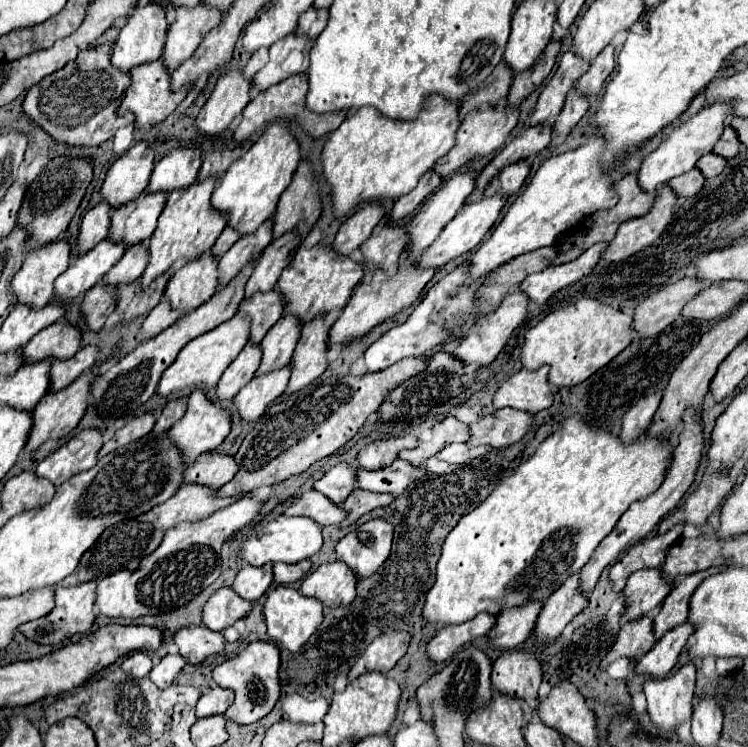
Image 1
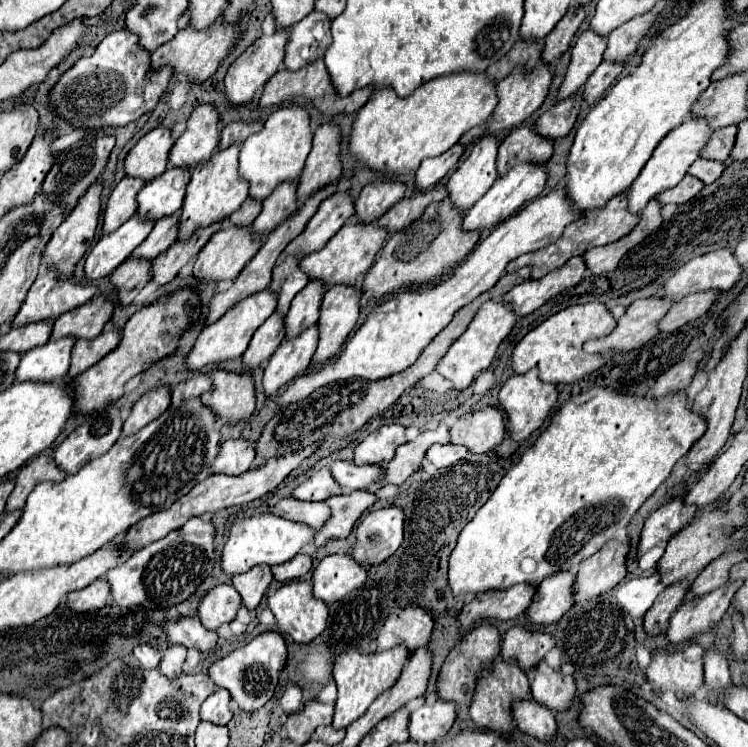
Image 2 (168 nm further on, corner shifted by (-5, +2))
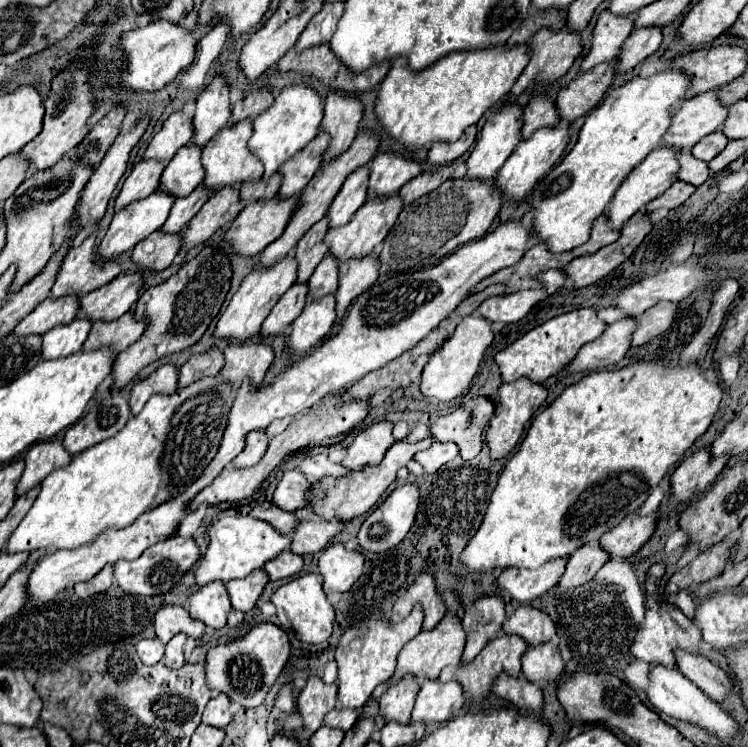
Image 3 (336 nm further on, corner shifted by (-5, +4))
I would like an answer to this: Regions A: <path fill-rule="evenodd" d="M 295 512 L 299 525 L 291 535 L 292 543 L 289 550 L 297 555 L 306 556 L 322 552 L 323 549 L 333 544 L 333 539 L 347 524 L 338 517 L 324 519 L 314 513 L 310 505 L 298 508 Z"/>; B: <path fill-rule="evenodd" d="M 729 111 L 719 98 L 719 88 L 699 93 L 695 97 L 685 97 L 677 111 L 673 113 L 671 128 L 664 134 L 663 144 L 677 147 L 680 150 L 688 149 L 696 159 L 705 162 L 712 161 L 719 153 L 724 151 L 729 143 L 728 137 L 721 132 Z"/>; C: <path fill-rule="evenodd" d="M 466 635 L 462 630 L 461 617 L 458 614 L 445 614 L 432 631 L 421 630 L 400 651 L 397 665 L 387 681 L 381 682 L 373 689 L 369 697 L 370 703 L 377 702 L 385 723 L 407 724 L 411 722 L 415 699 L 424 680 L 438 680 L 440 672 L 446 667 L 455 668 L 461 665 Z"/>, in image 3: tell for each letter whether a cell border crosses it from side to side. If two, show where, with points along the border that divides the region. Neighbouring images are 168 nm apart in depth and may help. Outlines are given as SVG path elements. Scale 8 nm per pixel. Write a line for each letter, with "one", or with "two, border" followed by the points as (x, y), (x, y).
A: one
B: two, border (720, 130), (717, 129), (706, 134), (688, 149)
C: two, border (420, 684), (415, 679), (405, 678), (401, 682), (396, 683), (377, 702)

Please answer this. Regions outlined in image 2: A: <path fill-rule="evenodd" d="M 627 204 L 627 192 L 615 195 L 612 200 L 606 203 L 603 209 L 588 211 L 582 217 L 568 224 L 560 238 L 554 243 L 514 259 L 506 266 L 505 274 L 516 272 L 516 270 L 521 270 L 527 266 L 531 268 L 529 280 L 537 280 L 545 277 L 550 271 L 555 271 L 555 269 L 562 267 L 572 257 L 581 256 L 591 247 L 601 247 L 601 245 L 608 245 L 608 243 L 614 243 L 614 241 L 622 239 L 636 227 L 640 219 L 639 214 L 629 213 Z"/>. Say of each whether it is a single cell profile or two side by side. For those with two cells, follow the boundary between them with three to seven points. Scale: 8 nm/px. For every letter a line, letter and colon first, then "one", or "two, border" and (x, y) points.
A: one

